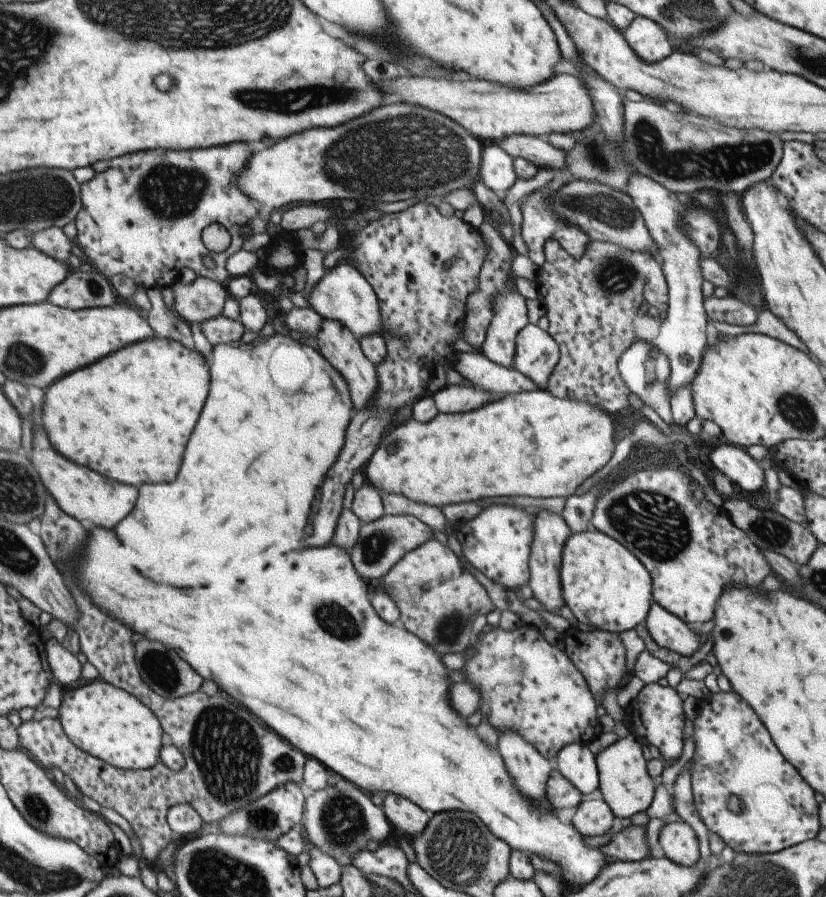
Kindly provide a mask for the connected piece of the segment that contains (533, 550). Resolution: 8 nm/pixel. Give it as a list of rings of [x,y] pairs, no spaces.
[[[541,509],[533,516],[532,539],[528,556],[530,574],[528,585],[533,593],[532,597],[536,598],[544,606],[544,609],[557,614],[557,609],[563,605],[558,577],[560,556],[563,543],[569,538],[572,532],[559,514]]]

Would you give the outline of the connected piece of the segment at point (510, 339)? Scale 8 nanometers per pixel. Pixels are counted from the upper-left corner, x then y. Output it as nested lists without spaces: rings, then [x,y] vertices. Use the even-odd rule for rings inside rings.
[[[510,286],[494,298],[492,319],[480,346],[483,356],[500,367],[512,368],[514,340],[527,323],[525,299]]]

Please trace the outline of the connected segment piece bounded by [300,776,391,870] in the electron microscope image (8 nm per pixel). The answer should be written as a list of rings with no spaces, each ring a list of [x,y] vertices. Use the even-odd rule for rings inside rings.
[[[331,776],[327,784],[321,790],[315,791],[304,800],[302,820],[300,822],[304,830],[303,836],[307,838],[311,845],[319,849],[322,853],[328,854],[339,866],[340,870],[351,865],[352,856],[361,852],[369,842],[383,844],[385,838],[391,832],[391,826],[382,808],[379,808],[369,800],[367,794],[363,794],[359,788],[355,788],[351,782],[343,780],[341,776]]]

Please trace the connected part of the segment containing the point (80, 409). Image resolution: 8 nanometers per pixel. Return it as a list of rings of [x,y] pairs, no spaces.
[[[156,334],[152,337],[143,339],[143,342],[137,342],[137,344],[131,344],[131,346],[125,346],[89,366],[74,370],[71,374],[66,374],[56,381],[51,383],[44,391],[44,404],[42,413],[39,414],[38,422],[44,428],[47,433],[48,439],[52,444],[52,447],[65,456],[67,460],[73,460],[81,466],[87,466],[115,482],[123,482],[123,484],[131,484],[131,486],[139,486],[139,484],[145,484],[145,482],[171,482],[175,476],[177,476],[177,470],[179,470],[179,464],[181,464],[181,456],[183,456],[183,450],[185,450],[185,444],[187,444],[187,438],[197,422],[197,416],[203,408],[203,402],[205,402],[205,396],[207,396],[207,388],[209,388],[209,367],[207,358],[203,357],[200,353],[197,353],[191,346],[186,347],[183,342],[175,339],[167,339],[165,337],[158,337]]]

